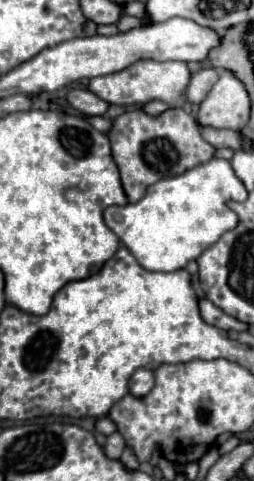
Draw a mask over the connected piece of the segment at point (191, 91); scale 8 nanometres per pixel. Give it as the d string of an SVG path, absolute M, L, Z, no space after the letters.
M204 68L204 70L196 72L190 78L190 86L186 90L186 98L192 104L200 104L204 100L204 96L208 94L208 90L216 84L216 80L218 80L218 72L214 68Z

